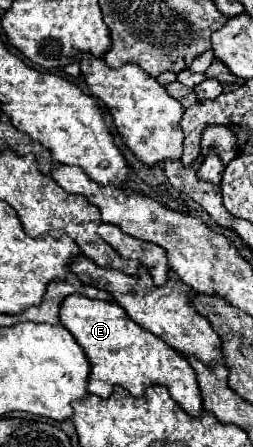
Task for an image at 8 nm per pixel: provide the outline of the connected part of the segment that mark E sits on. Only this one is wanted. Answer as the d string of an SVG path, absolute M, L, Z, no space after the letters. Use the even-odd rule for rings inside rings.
M72 294L70 298L66 298L66 302L62 302L62 324L70 330L70 334L88 356L88 362L92 366L92 374L88 380L90 394L108 398L114 386L122 386L138 398L150 386L166 386L172 400L178 402L180 408L190 416L200 418L204 414L196 372L188 364L188 360L164 340L136 324L120 304L90 300L86 296Z

